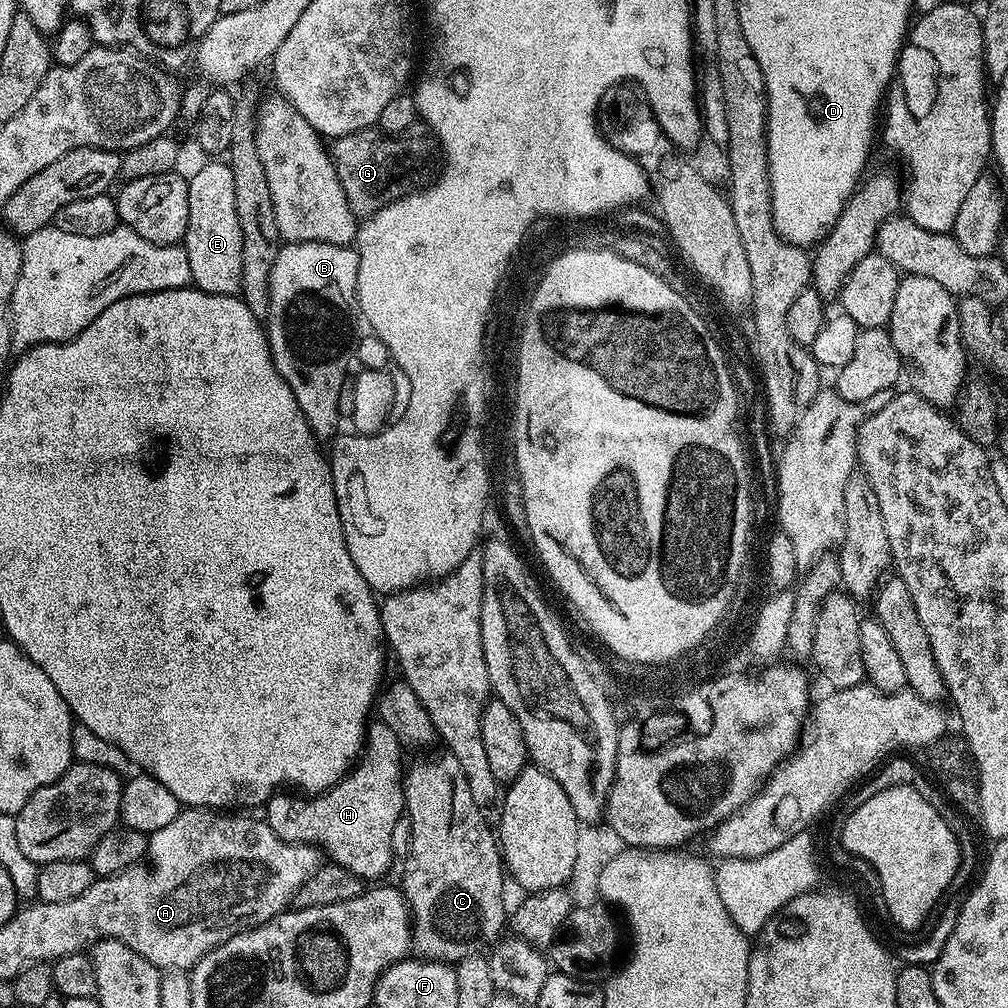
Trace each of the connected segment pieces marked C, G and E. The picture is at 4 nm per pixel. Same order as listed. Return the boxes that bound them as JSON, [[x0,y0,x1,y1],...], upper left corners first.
[[398,750,506,965],[331,127,434,217],[182,162,242,296]]

